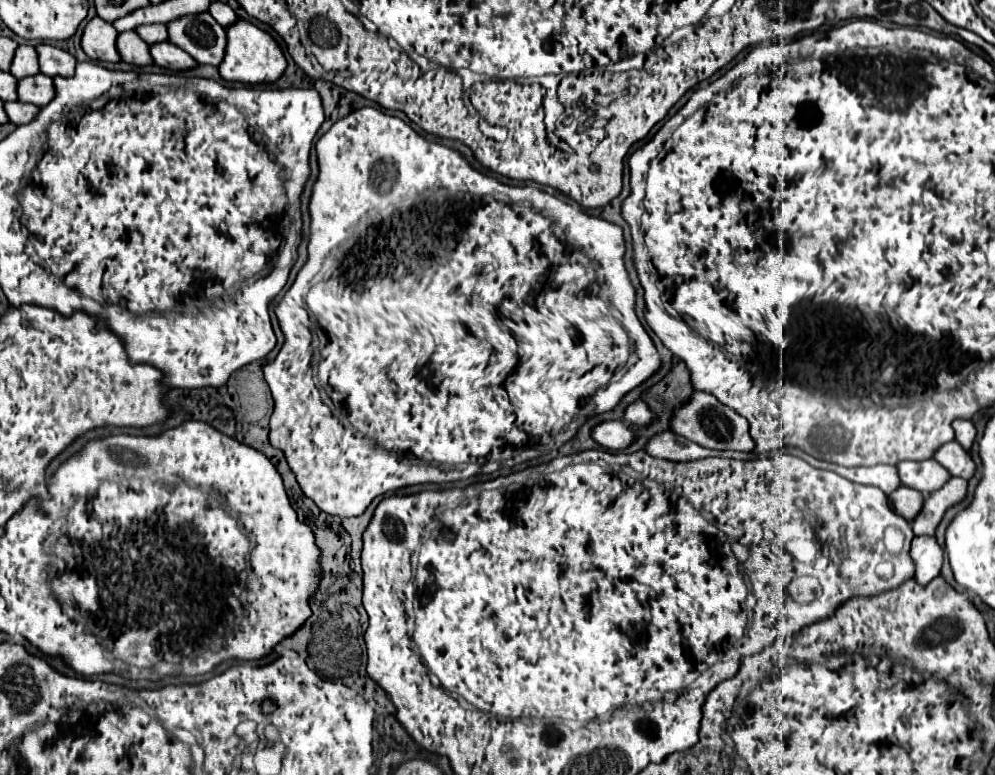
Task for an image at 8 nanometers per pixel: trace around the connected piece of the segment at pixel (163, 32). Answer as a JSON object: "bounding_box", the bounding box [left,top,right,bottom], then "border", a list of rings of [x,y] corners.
{"bounding_box":[137,25,169,45],"border":[[[153,25],[153,27],[139,27],[137,29],[137,35],[149,43],[149,45],[155,45],[155,43],[163,43],[169,39],[169,33],[167,33],[167,27],[161,27],[161,25]]]}

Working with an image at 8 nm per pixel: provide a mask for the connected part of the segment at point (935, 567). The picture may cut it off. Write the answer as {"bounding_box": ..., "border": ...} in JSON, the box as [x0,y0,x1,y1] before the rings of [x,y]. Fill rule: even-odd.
{"bounding_box":[911,537,943,585],"border":[[[915,537],[911,543],[911,557],[917,563],[915,579],[921,585],[927,585],[939,575],[943,565],[943,549],[937,545],[935,537]]]}

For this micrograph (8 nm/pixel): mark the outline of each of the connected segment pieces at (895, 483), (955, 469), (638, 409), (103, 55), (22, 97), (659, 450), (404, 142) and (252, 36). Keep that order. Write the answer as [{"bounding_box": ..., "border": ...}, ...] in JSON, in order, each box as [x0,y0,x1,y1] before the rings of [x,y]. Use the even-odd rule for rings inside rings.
[{"bounding_box":[781,447,901,495],"border":[[[783,447],[781,451],[789,453],[789,455],[795,455],[795,457],[801,457],[803,461],[807,461],[809,465],[817,467],[817,469],[825,469],[825,471],[833,471],[853,483],[861,483],[861,485],[873,485],[873,487],[879,487],[885,495],[891,495],[895,489],[901,487],[901,479],[899,479],[899,473],[897,473],[897,467],[893,465],[877,465],[877,467],[853,467],[853,469],[845,469],[841,465],[833,465],[833,463],[825,463],[825,461],[817,461],[813,459],[811,455],[807,455],[805,451],[801,449],[795,449],[795,447]]]},{"bounding_box":[933,441,975,479],"border":[[[957,441],[941,447],[933,459],[939,461],[955,477],[971,479],[975,475],[975,463],[973,463],[971,455]]]},{"bounding_box":[625,401,657,427],"border":[[[637,401],[633,405],[629,405],[625,409],[625,423],[633,423],[633,425],[639,425],[639,427],[645,427],[645,425],[651,425],[657,417],[655,413],[647,407],[647,403],[643,401]]]},{"bounding_box":[83,17,121,63],"border":[[[95,17],[87,23],[83,33],[83,51],[95,61],[119,63],[121,55],[117,51],[117,29],[111,23],[105,23],[101,17]]]},{"bounding_box":[19,73,55,107],"border":[[[43,73],[35,77],[25,77],[19,81],[19,101],[33,103],[37,107],[45,107],[55,99],[55,85],[53,79],[45,77]]]},{"bounding_box":[647,431,727,461],"border":[[[673,431],[655,435],[647,443],[647,453],[659,459],[667,459],[667,461],[697,461],[705,457],[727,457],[727,451],[705,449]]]},{"bounding_box":[263,107,661,517],"border":[[[363,107],[349,113],[345,119],[339,119],[325,135],[319,137],[315,149],[319,175],[313,183],[313,193],[309,201],[309,257],[307,263],[299,269],[293,287],[285,293],[279,307],[275,309],[279,327],[285,335],[285,343],[277,357],[263,367],[263,377],[267,377],[265,381],[275,401],[275,409],[269,419],[269,443],[285,453],[285,459],[295,473],[299,487],[321,511],[337,517],[359,517],[365,513],[375,497],[399,491],[415,483],[467,480],[481,472],[489,475],[497,471],[497,463],[503,461],[511,468],[516,463],[529,461],[529,457],[541,457],[551,447],[559,447],[571,441],[579,427],[587,421],[587,417],[615,409],[629,391],[645,383],[661,369],[661,355],[635,313],[637,291],[631,285],[625,267],[625,241],[623,229],[619,225],[599,217],[591,217],[583,213],[577,205],[571,205],[551,193],[543,193],[537,187],[513,189],[509,185],[501,185],[493,177],[473,169],[463,153],[441,143],[427,141],[399,117],[387,115],[375,107]],[[309,321],[315,323],[315,331],[321,333],[319,355],[323,359],[317,363],[319,383],[329,393],[333,403],[345,407],[349,425],[355,431],[345,431],[341,421],[333,417],[333,411],[323,405],[321,395],[317,395],[317,385],[313,387],[313,351],[312,340],[309,339]],[[333,377],[337,379],[337,385],[331,385]],[[403,455],[411,457],[411,461],[407,459],[401,465]],[[479,459],[485,459],[486,462],[480,465]]]},{"bounding_box":[219,19,287,85],"border":[[[239,19],[239,23],[235,23],[233,27],[229,27],[227,53],[225,53],[223,63],[219,65],[219,75],[223,81],[239,81],[245,85],[275,83],[285,73],[285,69],[287,69],[287,59],[283,51],[279,49],[279,45],[275,43],[275,39],[267,31],[243,19]]]}]

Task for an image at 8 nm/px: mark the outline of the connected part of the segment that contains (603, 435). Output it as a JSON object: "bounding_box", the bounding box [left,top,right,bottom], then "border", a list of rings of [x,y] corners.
{"bounding_box":[593,421,637,451],"border":[[[605,421],[593,429],[593,439],[609,451],[623,451],[637,439],[637,435],[623,421]]]}

